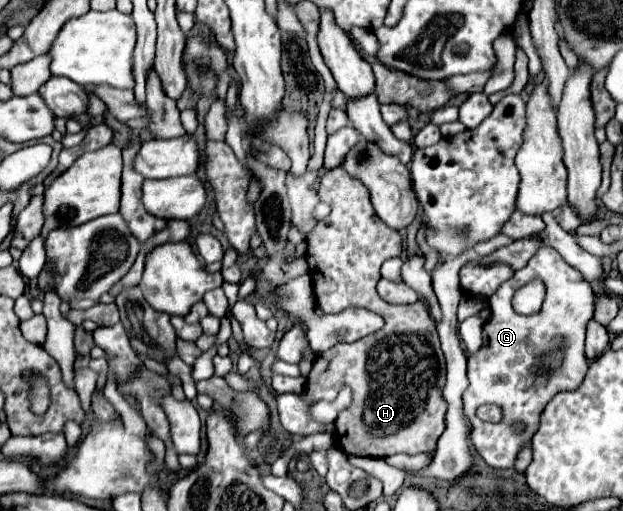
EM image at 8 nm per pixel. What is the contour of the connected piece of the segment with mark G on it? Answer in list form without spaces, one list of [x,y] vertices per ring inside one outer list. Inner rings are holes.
[[[542,245],[538,249],[538,253],[528,261],[528,265],[520,271],[514,273],[514,277],[510,277],[510,281],[504,281],[494,295],[490,295],[488,305],[492,309],[490,319],[484,323],[482,327],[482,347],[468,357],[468,379],[470,379],[470,387],[464,391],[464,411],[466,417],[472,425],[472,445],[476,447],[476,451],[480,453],[480,457],[494,469],[510,469],[514,465],[516,453],[520,451],[520,447],[532,439],[532,435],[538,429],[540,423],[540,413],[544,411],[544,407],[548,405],[548,401],[560,393],[560,391],[572,391],[576,389],[584,377],[586,377],[586,369],[588,369],[588,361],[584,355],[584,337],[586,337],[586,325],[588,321],[594,317],[594,291],[590,287],[590,283],[582,277],[582,273],[578,269],[574,269],[572,265],[568,265],[558,253],[556,249],[550,249],[548,245]],[[532,279],[540,279],[546,285],[546,297],[542,303],[542,309],[534,315],[518,315],[512,309],[512,295],[516,293],[516,289],[520,289],[522,285],[530,283]],[[484,403],[494,403],[500,405],[504,411],[504,419],[496,425],[492,423],[484,423],[476,417],[476,409]],[[520,421],[524,423],[522,431],[514,431],[510,427],[510,423]]]

